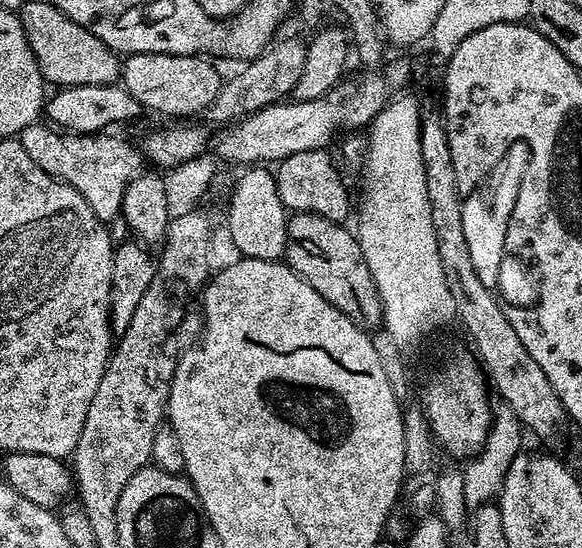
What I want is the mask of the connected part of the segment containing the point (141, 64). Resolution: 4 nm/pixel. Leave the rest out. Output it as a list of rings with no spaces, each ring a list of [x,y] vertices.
[[[145,53],[129,55],[121,63],[121,85],[139,102],[140,108],[159,115],[202,116],[212,105],[225,79],[219,76],[210,58],[201,55],[166,55]]]

